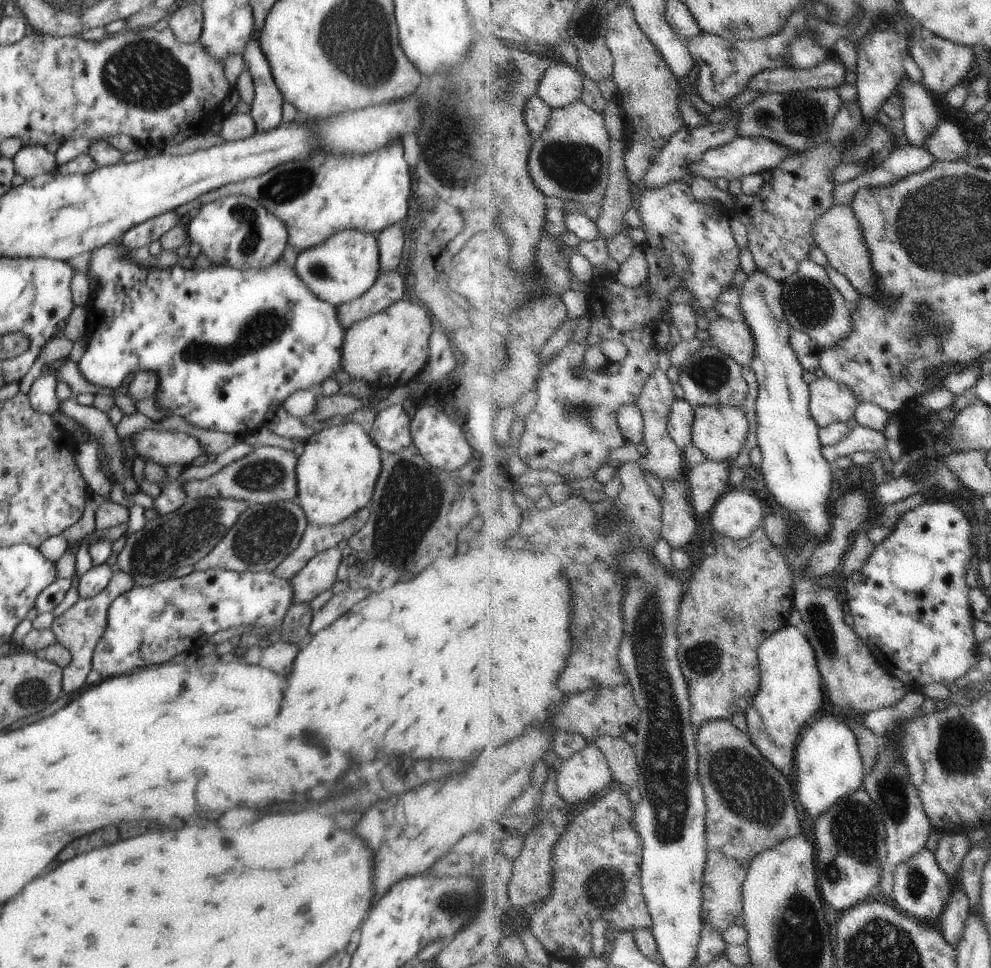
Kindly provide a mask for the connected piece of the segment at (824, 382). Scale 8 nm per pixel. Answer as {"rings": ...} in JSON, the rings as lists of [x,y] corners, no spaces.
{"rings":[[[826,377],[813,382],[811,388],[812,414],[822,429],[855,418],[861,402],[848,384]]]}

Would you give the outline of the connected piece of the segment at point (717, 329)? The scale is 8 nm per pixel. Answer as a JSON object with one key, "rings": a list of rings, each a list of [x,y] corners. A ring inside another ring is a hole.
{"rings":[[[721,316],[712,322],[708,331],[711,335],[711,344],[732,356],[742,366],[752,367],[758,342],[748,322]]]}

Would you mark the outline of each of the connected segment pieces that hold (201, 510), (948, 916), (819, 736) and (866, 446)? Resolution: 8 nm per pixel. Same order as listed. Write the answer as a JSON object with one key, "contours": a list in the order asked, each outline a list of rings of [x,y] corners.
{"contours":[[[[226,497],[186,500],[179,509],[157,515],[147,521],[140,532],[127,536],[118,546],[116,566],[122,572],[132,574],[136,587],[166,580],[175,569],[195,566],[206,558],[248,507],[249,503],[243,500]]],[[[958,881],[946,911],[943,916],[940,916],[940,925],[938,926],[948,944],[954,947],[959,945],[962,932],[964,932],[964,924],[970,916],[970,910],[968,896]]],[[[832,714],[823,715],[806,731],[804,740],[800,741],[800,748],[797,752],[797,770],[799,800],[808,808],[810,816],[816,820],[820,816],[824,816],[830,808],[836,806],[842,799],[852,796],[864,788],[868,774],[858,735],[852,730],[848,722],[840,721]]],[[[862,425],[853,429],[844,442],[836,445],[824,445],[826,460],[834,464],[838,458],[856,454],[856,452],[882,452],[888,448],[888,436]]]]}

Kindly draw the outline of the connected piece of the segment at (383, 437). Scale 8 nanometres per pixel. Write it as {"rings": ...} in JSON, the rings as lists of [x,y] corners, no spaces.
{"rings":[[[400,404],[384,407],[368,426],[378,448],[394,454],[412,445],[411,420]]]}

